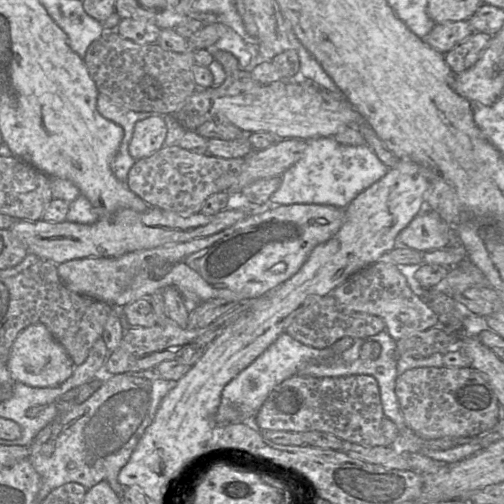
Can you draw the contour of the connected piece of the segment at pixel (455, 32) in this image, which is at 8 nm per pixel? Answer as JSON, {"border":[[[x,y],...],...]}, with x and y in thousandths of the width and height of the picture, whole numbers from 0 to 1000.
{"border":[[[923,40],[863,48],[839,77],[859,97],[885,107],[935,67],[938,67],[938,60],[931,44]]]}

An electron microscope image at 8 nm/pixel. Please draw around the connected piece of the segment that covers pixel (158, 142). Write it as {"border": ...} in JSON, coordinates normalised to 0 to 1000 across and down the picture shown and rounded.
{"border":[[[306,226],[274,240],[266,250],[256,304],[268,317],[290,313],[327,288],[331,250],[323,230]]]}

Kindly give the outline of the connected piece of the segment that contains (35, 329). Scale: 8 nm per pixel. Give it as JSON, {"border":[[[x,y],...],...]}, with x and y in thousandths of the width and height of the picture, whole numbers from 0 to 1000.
{"border":[[[63,643],[36,663],[26,679],[12,726],[30,760],[71,770],[119,766],[143,744],[149,728],[125,687],[83,643]]]}

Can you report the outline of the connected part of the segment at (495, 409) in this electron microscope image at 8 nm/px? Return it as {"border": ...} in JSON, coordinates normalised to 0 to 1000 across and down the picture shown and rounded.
{"border":[[[933,728],[808,734],[790,746],[784,780],[806,845],[845,871],[954,867],[994,833],[994,802],[976,766],[956,740]]]}

